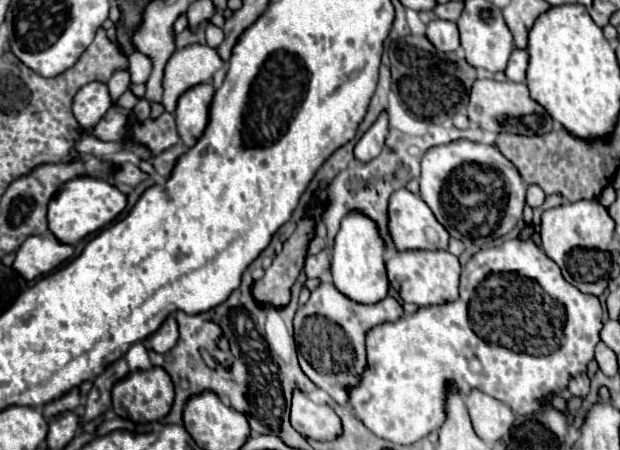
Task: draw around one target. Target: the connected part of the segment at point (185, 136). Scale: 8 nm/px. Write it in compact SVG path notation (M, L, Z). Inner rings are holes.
M200 83L180 97L174 117L178 135L186 147L194 147L196 141L202 137L208 125L212 97L214 97L212 83Z

